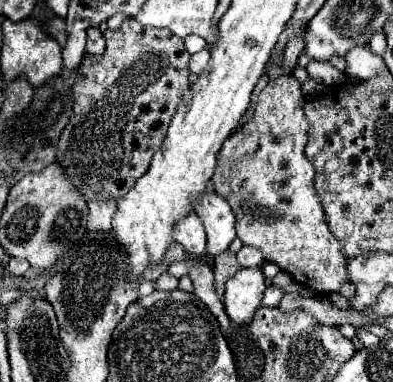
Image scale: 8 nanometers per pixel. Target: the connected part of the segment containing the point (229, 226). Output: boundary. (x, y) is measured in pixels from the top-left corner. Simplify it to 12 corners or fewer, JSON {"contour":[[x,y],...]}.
{"contour":[[204,192],[194,202],[208,236],[206,254],[218,256],[236,238],[226,200]]}

